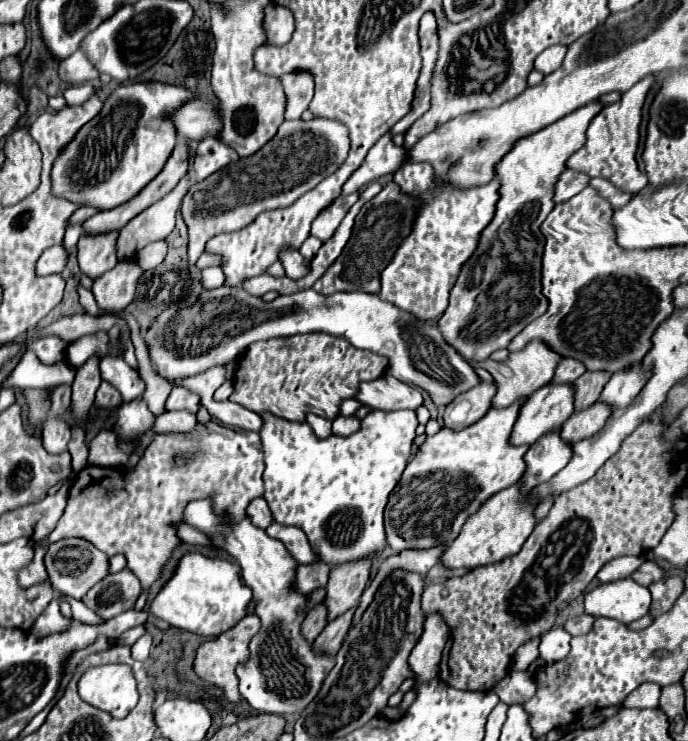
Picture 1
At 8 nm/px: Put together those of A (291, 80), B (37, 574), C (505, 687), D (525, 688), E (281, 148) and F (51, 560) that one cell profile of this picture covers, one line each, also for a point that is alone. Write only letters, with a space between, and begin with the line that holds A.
A
B
C D
E
F

